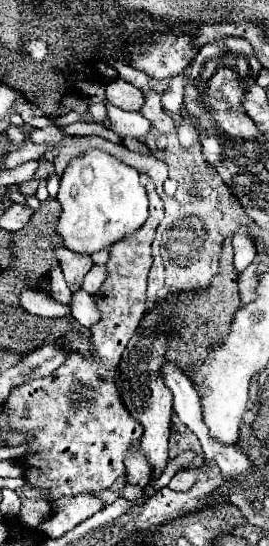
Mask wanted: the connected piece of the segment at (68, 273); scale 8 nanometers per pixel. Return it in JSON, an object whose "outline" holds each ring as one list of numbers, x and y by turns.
{"outline":[[57,247,55,257,61,263,61,269,63,269,63,275,65,275,65,281,69,285,71,293,77,293,81,289,81,285,83,285,83,277,93,267,91,257,83,257,83,255,73,253,73,251,65,249,65,247]]}

